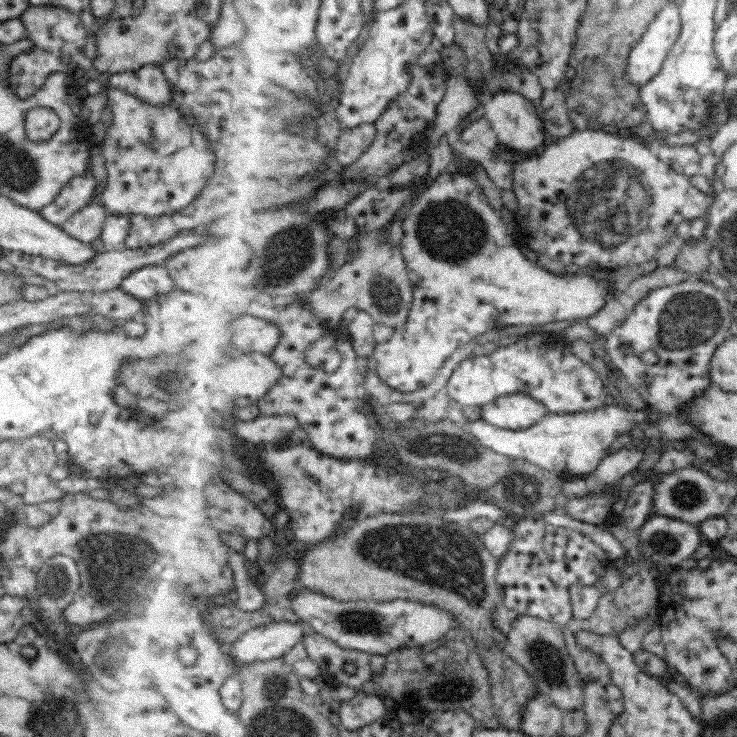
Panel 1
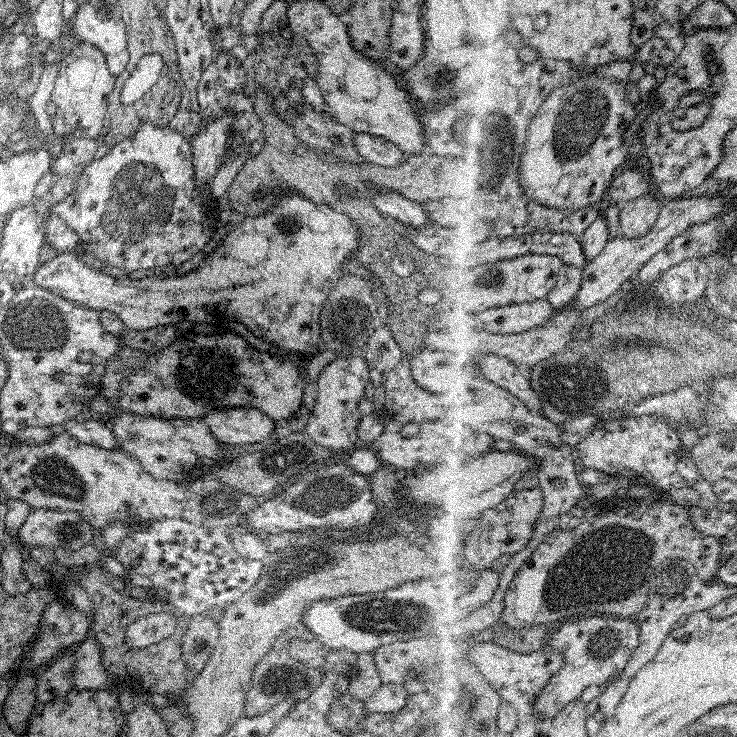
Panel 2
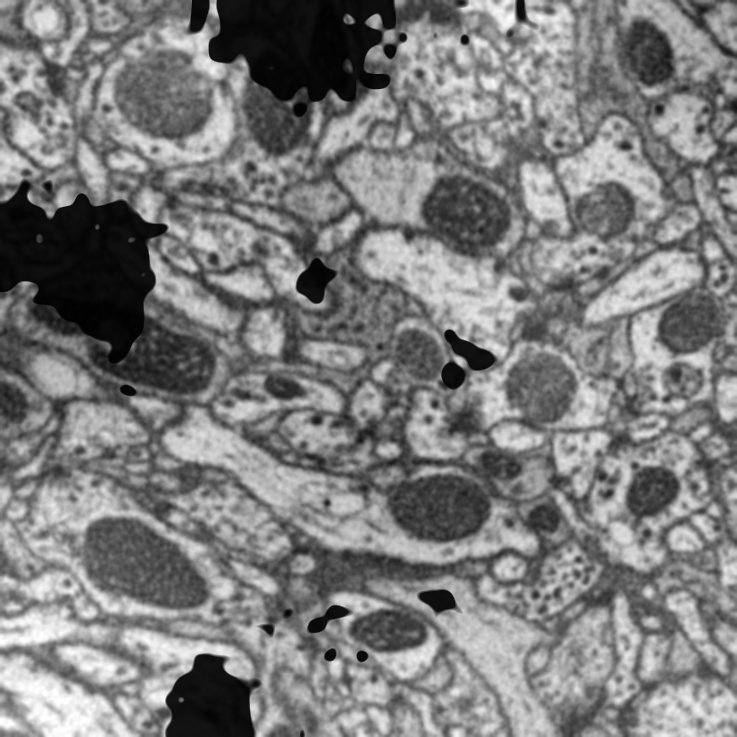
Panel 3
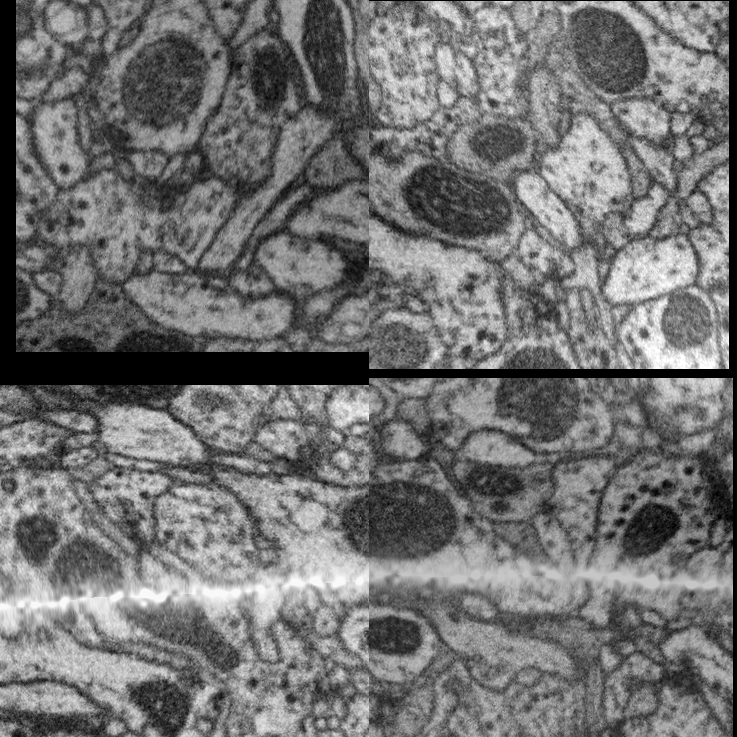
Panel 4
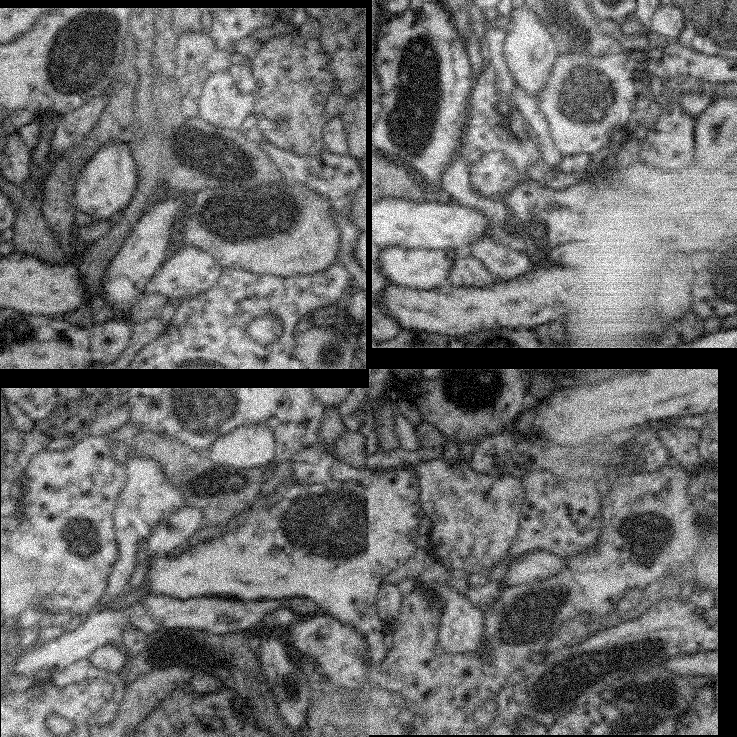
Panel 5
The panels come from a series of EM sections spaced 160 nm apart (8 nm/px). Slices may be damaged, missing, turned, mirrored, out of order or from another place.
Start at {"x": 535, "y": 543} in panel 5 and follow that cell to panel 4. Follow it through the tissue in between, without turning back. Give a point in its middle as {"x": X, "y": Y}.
{"x": 126, "y": 495}

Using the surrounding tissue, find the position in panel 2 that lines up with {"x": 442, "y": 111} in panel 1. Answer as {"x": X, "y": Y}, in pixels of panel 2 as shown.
{"x": 289, "y": 109}

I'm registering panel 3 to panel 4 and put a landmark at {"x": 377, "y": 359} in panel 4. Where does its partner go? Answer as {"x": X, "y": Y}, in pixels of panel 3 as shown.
{"x": 408, "y": 372}

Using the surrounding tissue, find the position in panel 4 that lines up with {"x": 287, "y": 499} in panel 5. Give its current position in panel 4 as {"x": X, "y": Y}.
{"x": 438, "y": 498}

